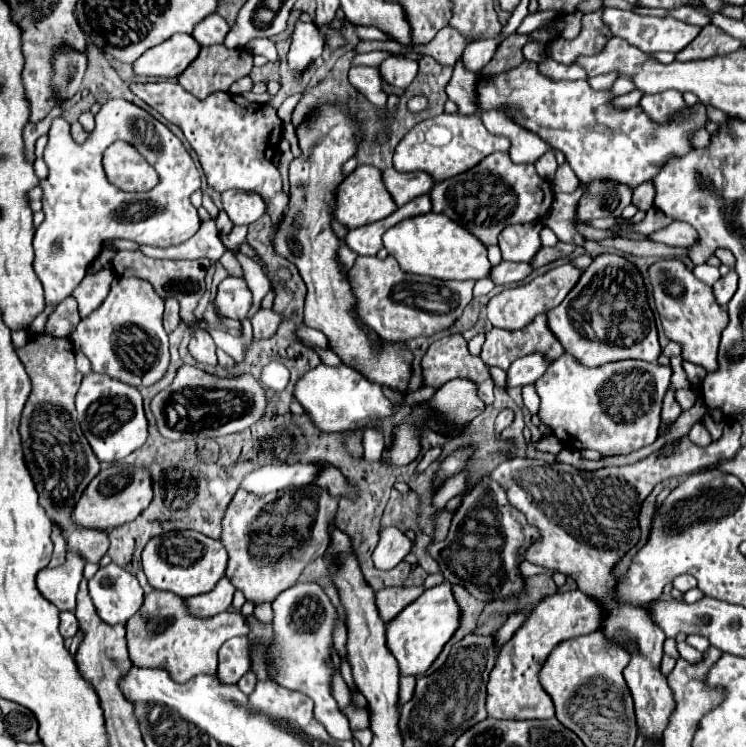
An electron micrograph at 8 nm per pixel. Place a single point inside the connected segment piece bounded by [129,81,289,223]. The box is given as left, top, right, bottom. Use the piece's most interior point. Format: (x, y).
(235, 140)

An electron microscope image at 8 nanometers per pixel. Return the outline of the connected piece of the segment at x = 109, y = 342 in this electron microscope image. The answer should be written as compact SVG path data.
M115 279L103 305L81 319L71 333L76 350L83 351L95 373L111 375L127 385L149 387L161 381L169 367L169 339L161 323L163 299L143 279Z

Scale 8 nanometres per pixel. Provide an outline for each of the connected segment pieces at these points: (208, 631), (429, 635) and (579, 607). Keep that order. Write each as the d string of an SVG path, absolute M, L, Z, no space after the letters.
M151 591L145 595L141 609L127 621L129 659L135 667L165 669L173 681L189 681L199 673L217 671L219 647L237 635L247 635L245 617L235 611L225 611L209 619L191 615L185 601L169 591Z
M441 583L425 589L417 601L405 607L405 611L401 611L401 615L397 615L391 623L387 623L387 645L399 661L401 675L423 675L439 657L445 643L459 629L459 619L461 607L457 605L449 583Z
M579 589L559 591L541 601L529 619L501 647L495 667L487 683L487 713L495 719L551 719L555 715L553 701L539 683L539 671L561 641L593 633L599 629L603 609L595 599L589 599Z

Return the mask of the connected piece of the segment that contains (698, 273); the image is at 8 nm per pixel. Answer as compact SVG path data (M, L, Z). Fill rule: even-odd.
M703 263L703 265L697 265L697 267L693 269L693 275L695 275L699 281L703 281L703 283L713 285L713 283L719 279L719 269Z

